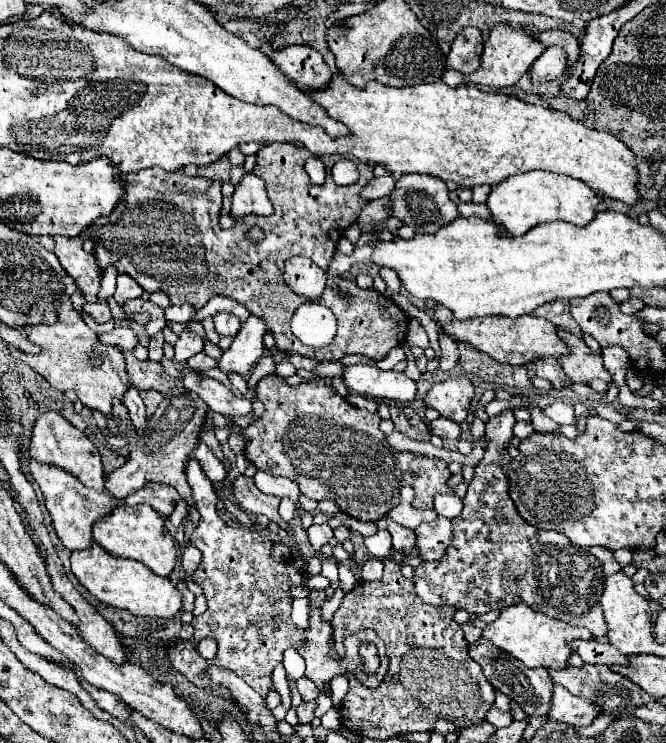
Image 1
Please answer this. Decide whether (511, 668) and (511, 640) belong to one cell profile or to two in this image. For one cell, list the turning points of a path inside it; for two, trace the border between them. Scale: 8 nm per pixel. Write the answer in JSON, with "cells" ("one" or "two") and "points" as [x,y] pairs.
{"cells":"two","points":[[481,638],[487,639],[494,647],[509,653],[511,658],[518,659],[518,661],[521,661],[530,669],[544,668],[549,670]]}

